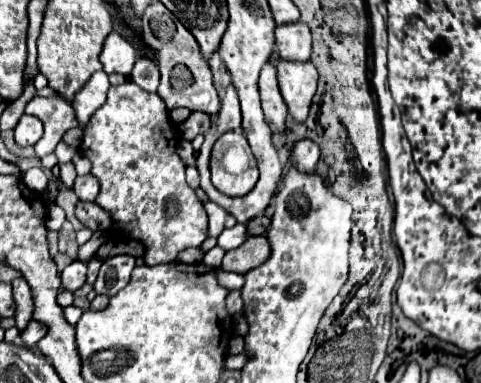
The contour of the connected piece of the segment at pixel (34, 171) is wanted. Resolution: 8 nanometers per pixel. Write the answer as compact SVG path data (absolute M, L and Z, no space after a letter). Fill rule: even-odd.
M32 167L30 171L24 173L24 183L32 189L32 191L44 191L48 185L48 175L44 173L44 169L40 167Z

